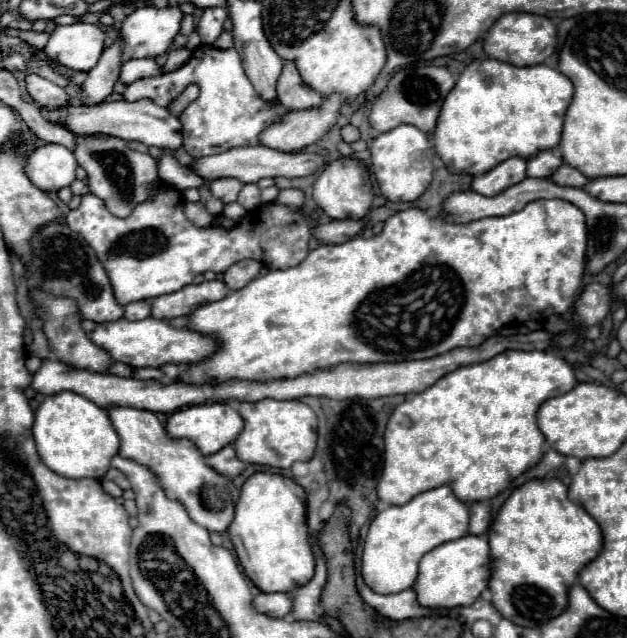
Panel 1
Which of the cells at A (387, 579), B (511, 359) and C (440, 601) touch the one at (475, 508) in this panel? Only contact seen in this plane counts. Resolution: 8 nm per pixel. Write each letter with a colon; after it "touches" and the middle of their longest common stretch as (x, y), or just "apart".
A: touches (469, 516)
B: touches (477, 501)
C: touches (476, 534)

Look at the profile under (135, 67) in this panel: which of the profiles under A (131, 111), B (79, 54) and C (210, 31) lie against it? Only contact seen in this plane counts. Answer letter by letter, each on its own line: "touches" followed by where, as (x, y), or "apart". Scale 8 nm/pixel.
A: apart
B: apart
C: apart

